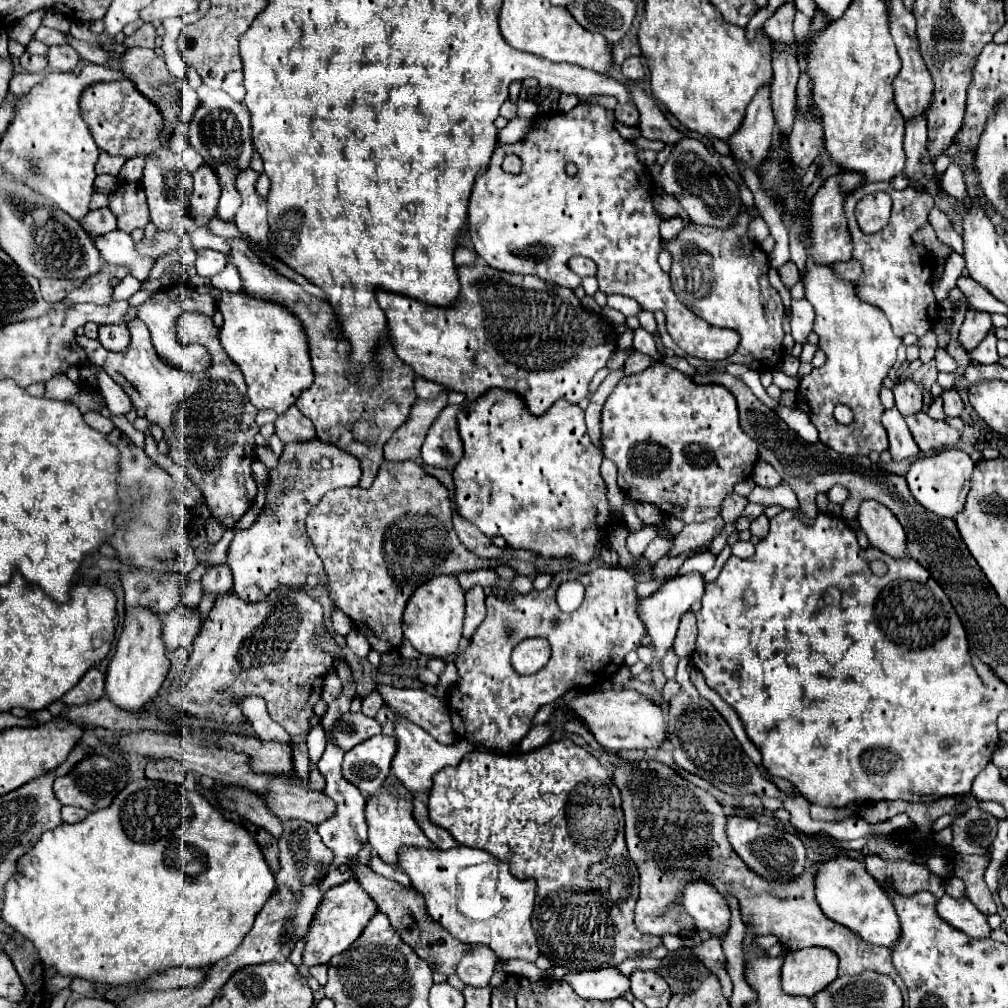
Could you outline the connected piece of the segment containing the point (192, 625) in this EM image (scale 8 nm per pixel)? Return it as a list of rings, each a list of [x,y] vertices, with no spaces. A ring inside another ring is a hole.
[[[178,604],[172,612],[162,616],[162,640],[170,652],[180,646],[190,646],[200,632],[200,614],[198,610],[188,610],[184,604]]]

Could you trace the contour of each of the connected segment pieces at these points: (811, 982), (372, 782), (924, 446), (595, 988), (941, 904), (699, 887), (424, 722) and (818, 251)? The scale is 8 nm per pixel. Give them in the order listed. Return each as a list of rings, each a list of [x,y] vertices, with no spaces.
[[[828,948],[788,952],[782,966],[782,988],[792,996],[814,996],[838,976],[838,956]]]
[[[376,734],[356,744],[356,748],[348,750],[344,756],[344,778],[364,794],[374,796],[390,776],[390,764],[396,750],[396,736],[386,734]]]
[[[926,412],[908,416],[906,424],[908,424],[920,452],[924,452],[924,454],[938,454],[942,450],[948,450],[960,438],[958,430],[950,428],[944,420],[934,420],[934,418],[926,416]]]
[[[600,968],[574,972],[564,978],[576,994],[584,1000],[614,1000],[630,990],[630,978],[620,974],[618,968]]]
[[[942,896],[936,906],[938,914],[956,930],[968,934],[970,938],[988,938],[992,928],[988,926],[988,918],[968,900],[968,898],[952,898]]]
[[[692,878],[682,890],[682,904],[692,916],[696,930],[708,930],[712,936],[726,936],[730,910],[724,896],[704,878]]]
[[[376,686],[384,704],[398,716],[424,728],[442,744],[456,744],[458,738],[452,730],[448,704],[426,690],[398,690],[392,686]]]
[[[830,176],[820,190],[816,192],[816,196],[812,198],[810,206],[808,206],[808,244],[806,250],[810,254],[810,258],[814,260],[814,264],[826,264],[832,266],[836,262],[848,262],[852,258],[852,240],[848,234],[848,224],[844,218],[844,192],[840,192],[840,184],[844,184],[844,188],[856,188],[856,176]]]

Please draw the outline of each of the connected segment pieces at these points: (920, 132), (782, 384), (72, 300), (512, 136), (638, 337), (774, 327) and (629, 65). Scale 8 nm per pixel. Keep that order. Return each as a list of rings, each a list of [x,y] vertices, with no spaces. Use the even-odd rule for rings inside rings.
[[[918,114],[906,122],[904,150],[906,150],[906,176],[918,180],[920,184],[928,184],[934,174],[934,166],[926,154],[926,116]]]
[[[777,370],[773,372],[773,384],[777,385],[782,390],[796,391],[799,385],[799,380],[784,374]]]
[[[94,276],[84,284],[84,288],[72,290],[62,304],[78,304],[78,302],[92,302],[92,304],[110,304],[112,302],[112,286],[104,276]]]
[[[514,118],[508,122],[506,128],[502,128],[498,132],[498,138],[502,144],[510,144],[510,142],[516,142],[528,128],[530,128],[530,120],[524,120],[524,118]]]
[[[644,328],[634,330],[634,348],[636,348],[638,352],[642,352],[642,354],[648,354],[654,362],[662,362],[662,360],[664,360],[664,358],[660,356],[658,348],[656,348],[654,338],[652,338]]]
[[[742,212],[740,220],[736,220],[736,224],[732,224],[732,228],[728,230],[696,226],[690,222],[688,228],[684,228],[674,242],[664,244],[664,250],[672,254],[670,278],[678,300],[684,302],[694,314],[704,318],[708,324],[730,328],[740,336],[740,344],[730,358],[722,362],[704,362],[698,358],[690,358],[674,344],[664,324],[664,314],[656,312],[654,316],[662,336],[662,344],[672,348],[678,356],[686,358],[688,364],[694,368],[710,366],[718,370],[736,362],[756,372],[768,372],[776,368],[776,364],[782,360],[784,306],[780,294],[768,282],[770,264],[766,252],[746,234],[748,222],[750,218],[746,212]]]
[[[638,56],[628,58],[628,60],[622,64],[622,74],[624,74],[628,80],[638,80],[638,78],[642,78],[642,76],[644,76],[642,58],[638,58]]]

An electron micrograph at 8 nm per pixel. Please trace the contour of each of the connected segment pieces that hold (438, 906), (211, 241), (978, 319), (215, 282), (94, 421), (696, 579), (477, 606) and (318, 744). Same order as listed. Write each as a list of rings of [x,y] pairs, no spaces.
[[[456,846],[448,852],[428,850],[428,848],[402,848],[400,868],[410,876],[412,888],[424,896],[428,914],[464,944],[484,944],[492,948],[500,960],[520,958],[526,962],[536,962],[536,958],[540,956],[536,934],[530,922],[534,910],[534,896],[536,896],[536,882],[532,878],[518,880],[510,874],[506,862],[492,858],[492,854],[484,850],[476,850],[468,846]]]
[[[188,218],[182,220],[182,226],[186,228],[194,250],[212,248],[212,250],[218,250],[218,252],[228,254],[228,240],[226,240],[226,238],[220,238],[220,236],[212,234],[208,228],[196,228],[196,226],[192,224],[192,220],[188,220]]]
[[[968,310],[964,324],[960,328],[960,342],[966,350],[978,346],[984,336],[988,334],[988,330],[992,328],[992,318],[988,312],[980,312],[980,310]]]
[[[228,264],[220,273],[210,278],[210,285],[220,291],[234,294],[240,290],[240,276],[232,264]]]
[[[88,412],[88,414],[84,414],[84,420],[86,420],[86,424],[88,424],[88,426],[92,426],[94,430],[98,430],[98,432],[102,432],[102,434],[108,434],[108,432],[112,432],[112,430],[114,430],[112,420],[110,420],[110,418],[106,418],[106,416],[102,416],[102,414]]]
[[[690,572],[690,574],[684,574],[684,576],[676,576],[674,580],[670,580],[668,584],[664,584],[654,594],[644,596],[644,598],[638,598],[636,612],[638,612],[638,618],[642,620],[642,624],[646,628],[646,634],[650,636],[650,646],[654,650],[654,660],[648,666],[648,670],[650,670],[650,676],[652,676],[652,682],[654,682],[656,692],[662,692],[662,688],[666,684],[666,678],[662,674],[660,664],[662,664],[662,656],[672,648],[676,630],[678,630],[678,620],[680,620],[680,616],[686,610],[690,610],[690,606],[694,602],[700,600],[702,594],[704,594],[704,580],[702,580],[702,576],[698,572]]]
[[[474,586],[466,592],[466,620],[464,620],[464,638],[470,640],[478,624],[486,616],[486,606],[484,606],[484,590],[480,586]]]
[[[320,722],[313,729],[311,729],[306,736],[306,740],[309,763],[310,765],[317,764],[326,747],[326,737]]]

